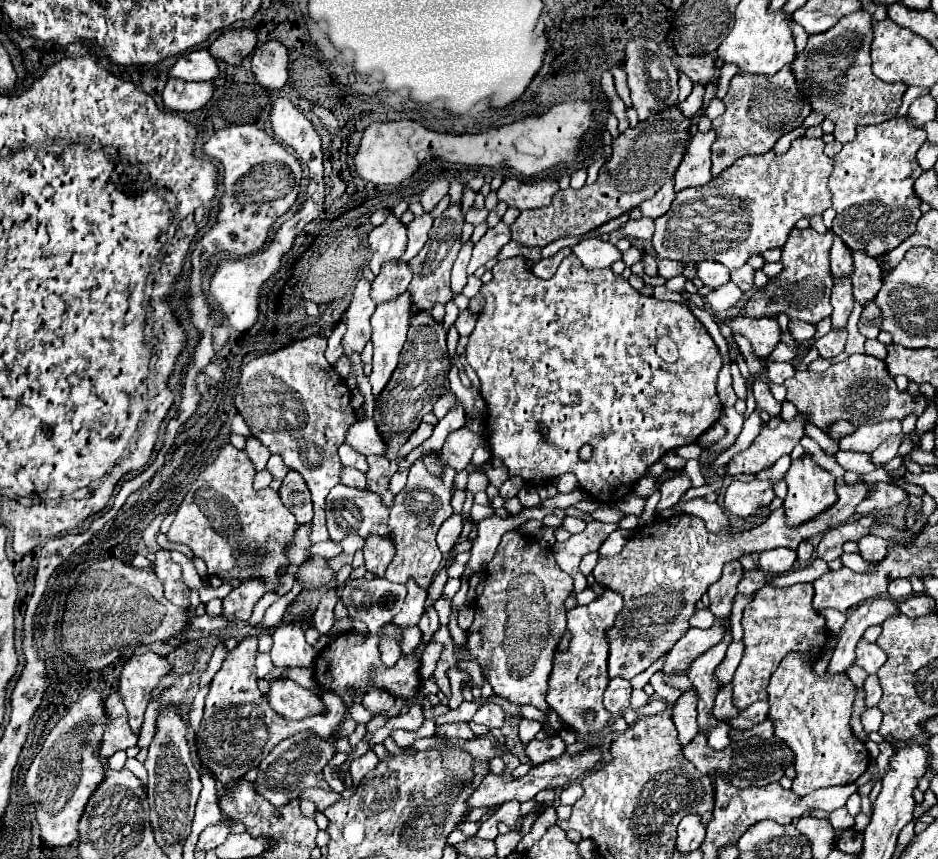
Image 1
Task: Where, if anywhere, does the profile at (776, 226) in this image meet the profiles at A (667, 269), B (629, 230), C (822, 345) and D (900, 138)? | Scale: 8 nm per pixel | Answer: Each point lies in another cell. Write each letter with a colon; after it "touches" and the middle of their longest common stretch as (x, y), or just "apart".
A: touches (671, 259)
B: touches (654, 230)
C: apart
D: touches (827, 181)

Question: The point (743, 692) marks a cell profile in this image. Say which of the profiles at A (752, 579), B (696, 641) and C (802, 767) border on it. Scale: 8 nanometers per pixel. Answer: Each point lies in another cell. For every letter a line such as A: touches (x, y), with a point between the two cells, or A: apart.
A: touches (759, 588)
B: apart
C: touches (786, 656)

